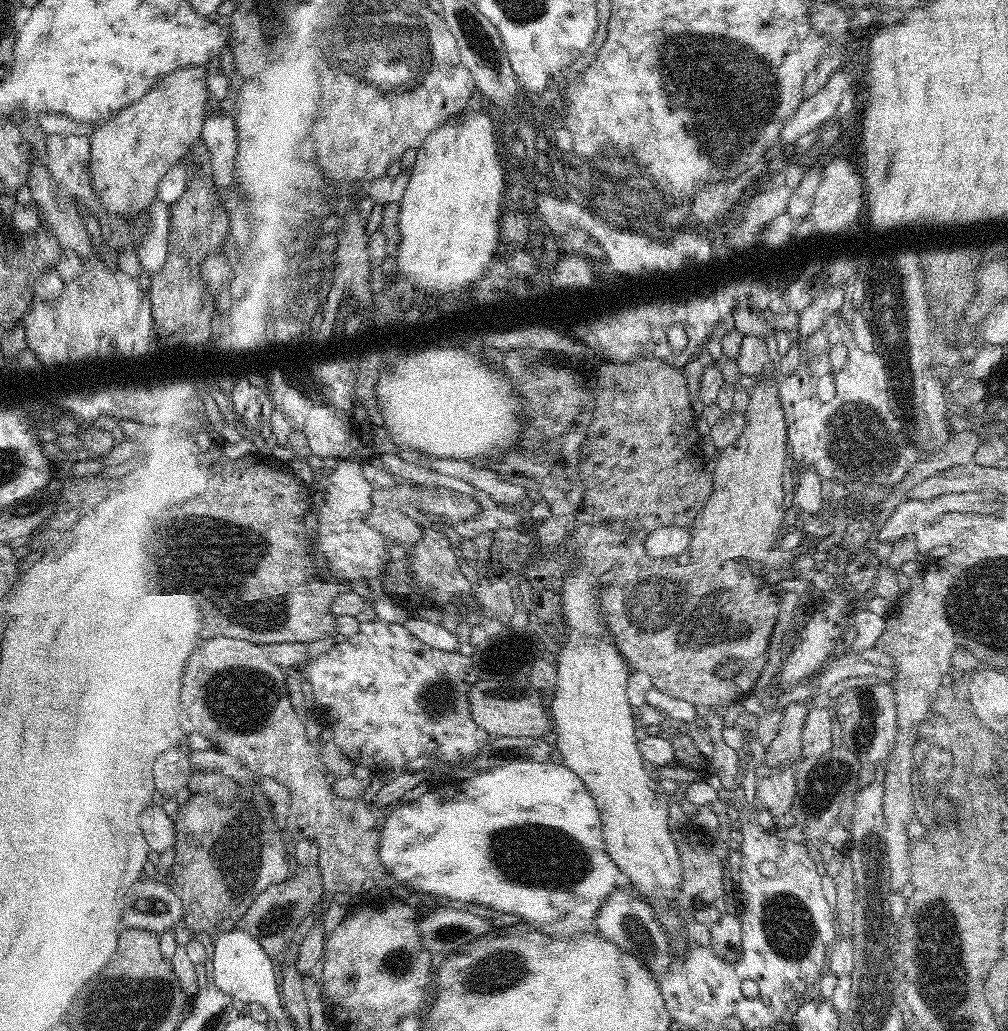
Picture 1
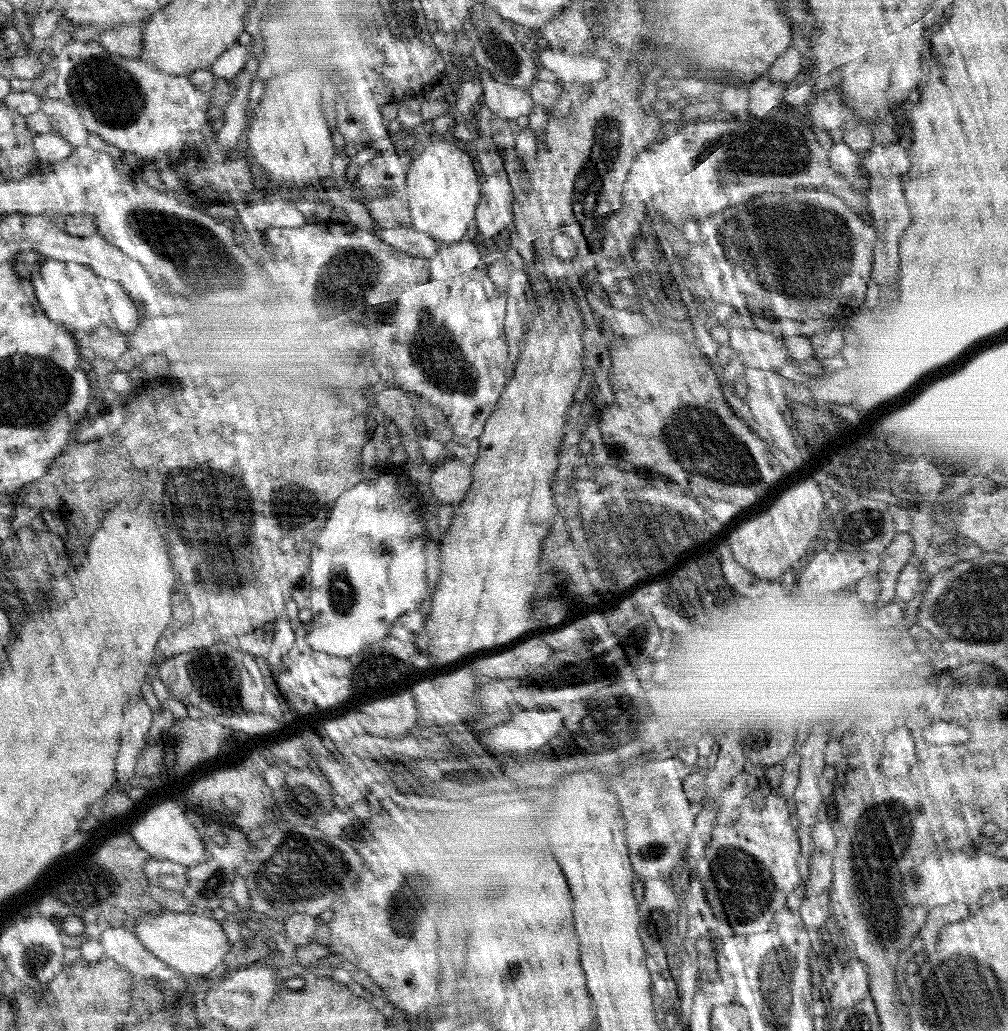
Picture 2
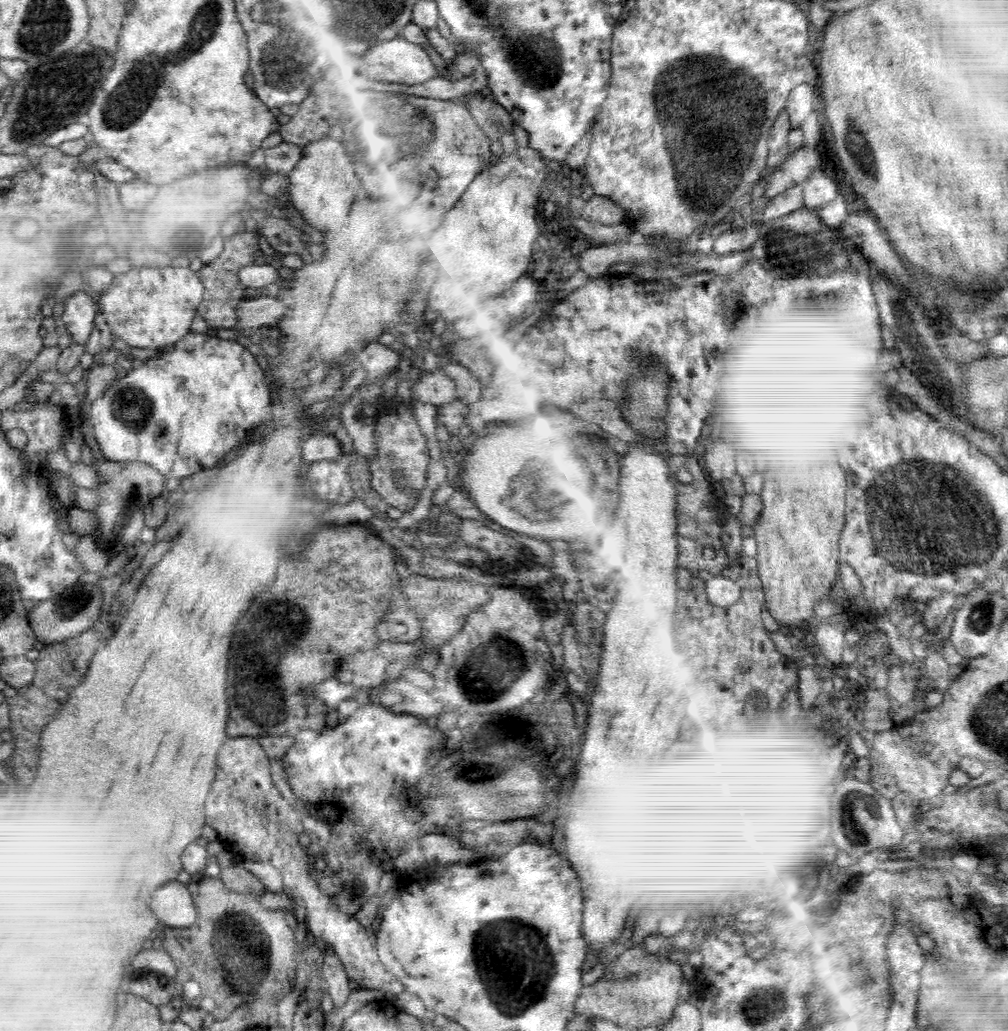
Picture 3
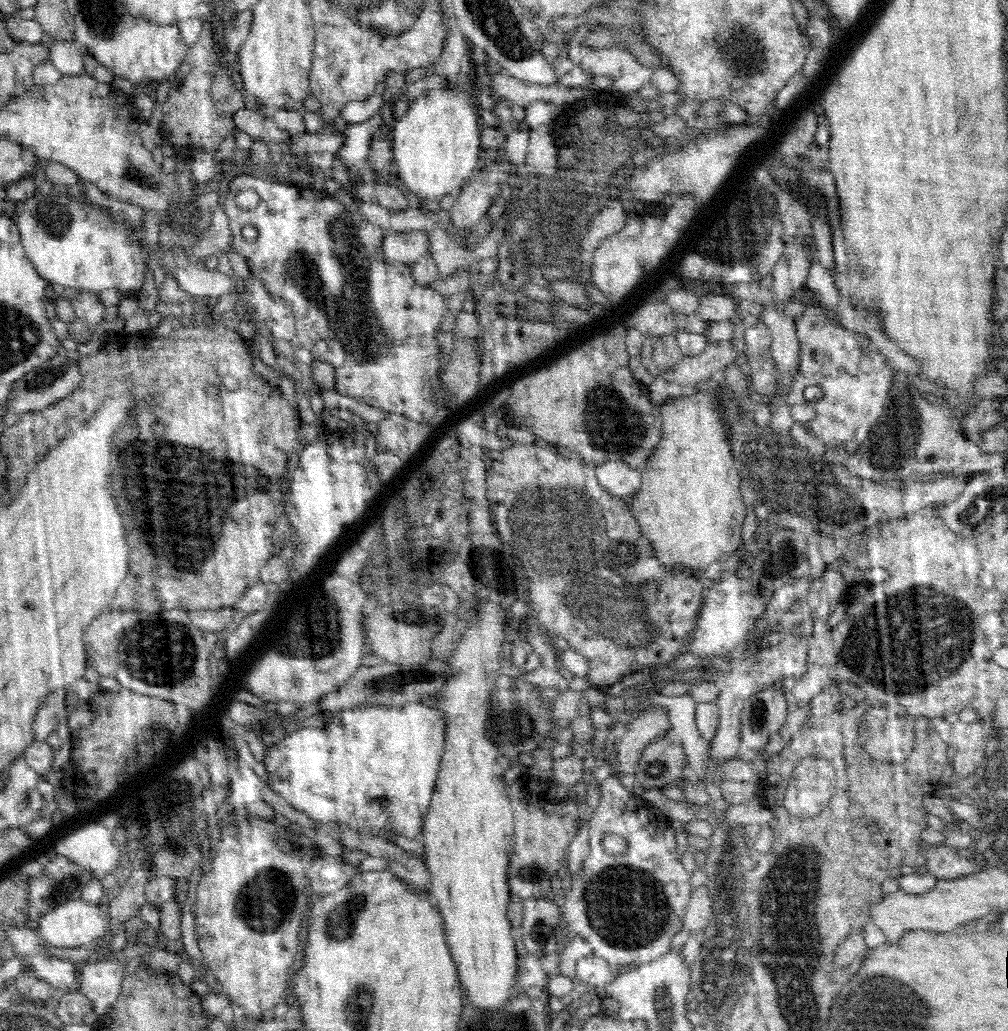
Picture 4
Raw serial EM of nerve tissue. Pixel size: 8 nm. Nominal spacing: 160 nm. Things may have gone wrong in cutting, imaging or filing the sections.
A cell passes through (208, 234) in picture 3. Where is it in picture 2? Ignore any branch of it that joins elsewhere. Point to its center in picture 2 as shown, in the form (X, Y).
(188, 36)

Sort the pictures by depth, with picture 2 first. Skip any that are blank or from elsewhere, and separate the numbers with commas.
2, 4, 1, 3

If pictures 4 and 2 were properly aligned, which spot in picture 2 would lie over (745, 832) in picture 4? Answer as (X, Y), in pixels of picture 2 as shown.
(837, 810)

